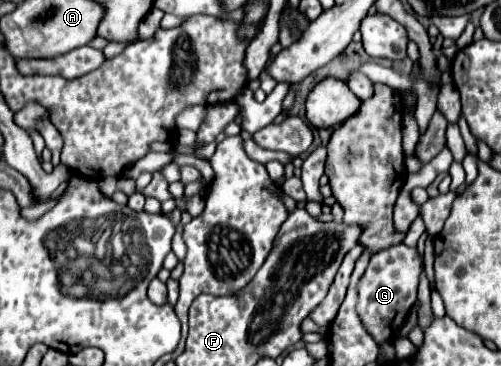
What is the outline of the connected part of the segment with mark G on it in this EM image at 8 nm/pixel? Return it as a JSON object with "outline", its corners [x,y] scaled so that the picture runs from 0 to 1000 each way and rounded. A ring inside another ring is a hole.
{"outline":[[[808,664],[784,669],[768,686],[756,686],[741,702],[717,779],[713,779],[713,855],[725,893],[749,926],[749,937],[788,932],[796,899],[808,888],[820,839],[832,822],[832,773],[840,746],[840,708],[832,680],[812,675]]]}

